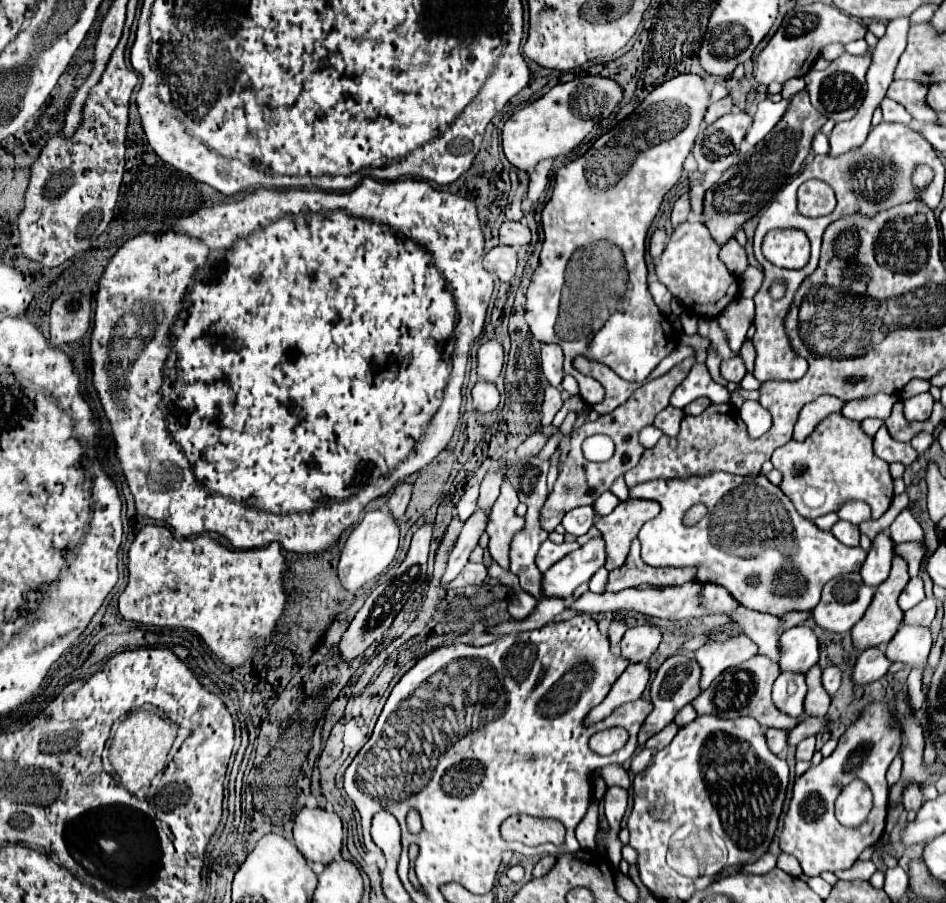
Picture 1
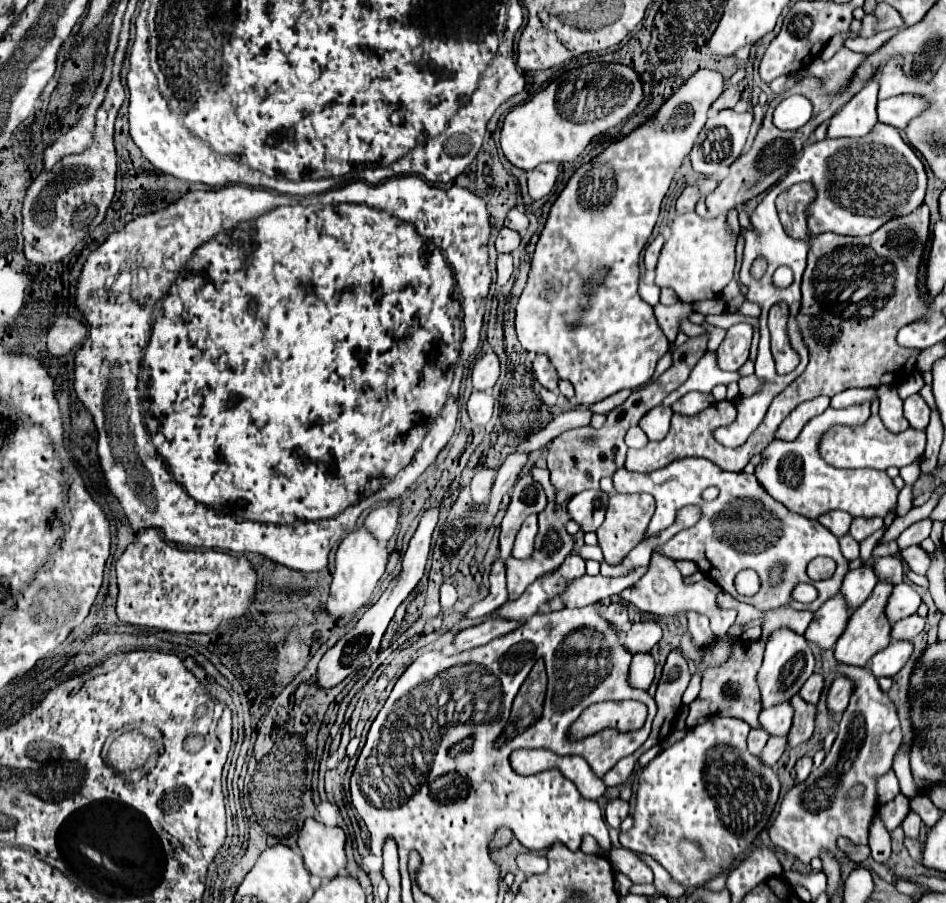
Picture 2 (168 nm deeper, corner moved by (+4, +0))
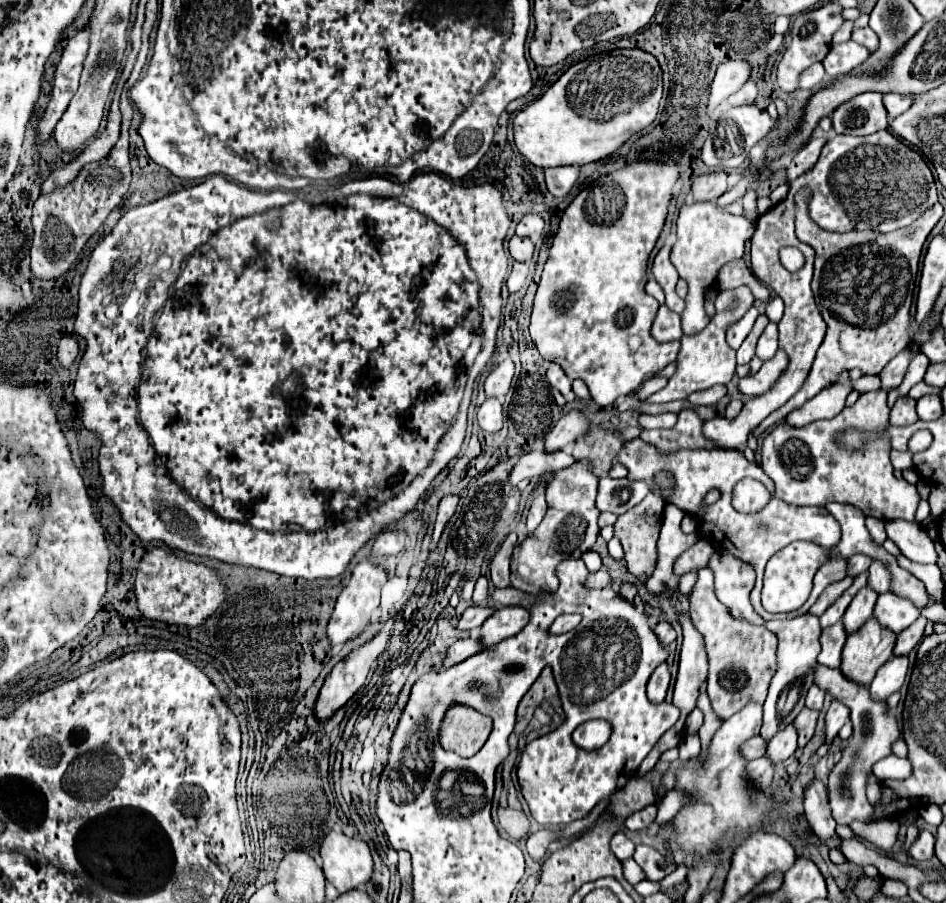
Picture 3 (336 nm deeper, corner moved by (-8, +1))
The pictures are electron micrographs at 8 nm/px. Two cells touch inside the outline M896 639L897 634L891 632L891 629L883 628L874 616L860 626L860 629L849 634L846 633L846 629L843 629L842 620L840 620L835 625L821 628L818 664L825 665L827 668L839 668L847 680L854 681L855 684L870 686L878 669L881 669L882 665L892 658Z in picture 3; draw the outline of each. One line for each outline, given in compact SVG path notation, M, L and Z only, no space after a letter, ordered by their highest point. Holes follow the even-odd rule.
M874 616L849 633L841 654L841 669L847 680L870 686L878 669L894 654L897 634L883 628Z
M842 620L821 628L819 642L821 643L820 654L818 654L818 664L827 668L839 668L841 665L841 654L848 634L843 629Z

